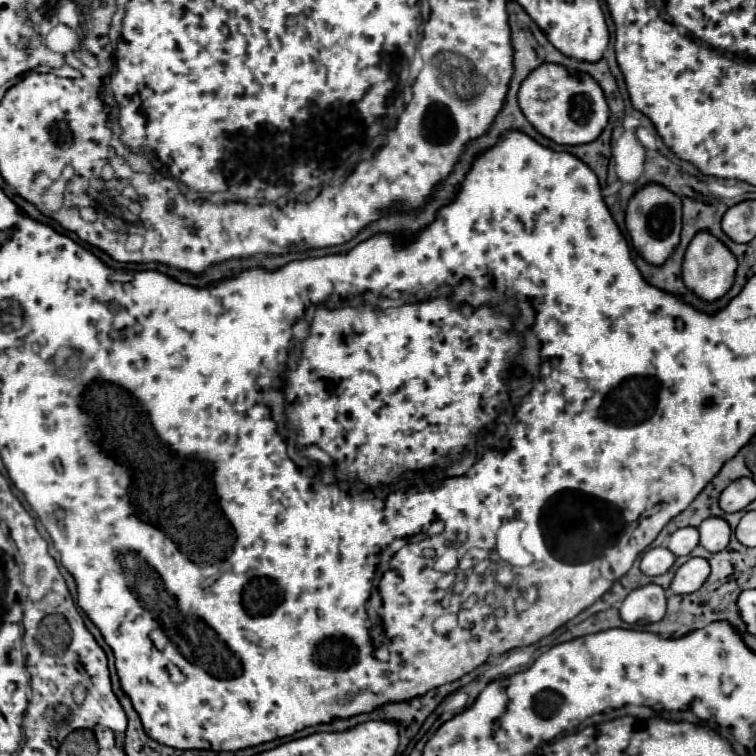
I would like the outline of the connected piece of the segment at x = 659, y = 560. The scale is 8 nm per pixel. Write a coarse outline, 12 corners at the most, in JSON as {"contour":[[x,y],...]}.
{"contour":[[651,548],[641,558],[647,576],[665,574],[675,562],[669,548]]}

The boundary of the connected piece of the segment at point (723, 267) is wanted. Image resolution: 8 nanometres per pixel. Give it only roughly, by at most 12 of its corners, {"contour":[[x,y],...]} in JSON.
{"contour":[[711,232],[685,252],[683,280],[717,300],[731,288],[737,260]]}

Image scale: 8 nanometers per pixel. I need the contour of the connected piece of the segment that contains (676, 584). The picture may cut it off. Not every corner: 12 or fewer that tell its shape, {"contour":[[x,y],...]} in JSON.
{"contour":[[689,558],[671,582],[673,594],[691,594],[703,586],[711,566]]}

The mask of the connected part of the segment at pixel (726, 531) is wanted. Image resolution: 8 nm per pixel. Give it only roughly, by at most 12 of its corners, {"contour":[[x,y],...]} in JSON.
{"contour":[[711,516],[699,526],[701,546],[719,552],[729,544],[731,526]]}

